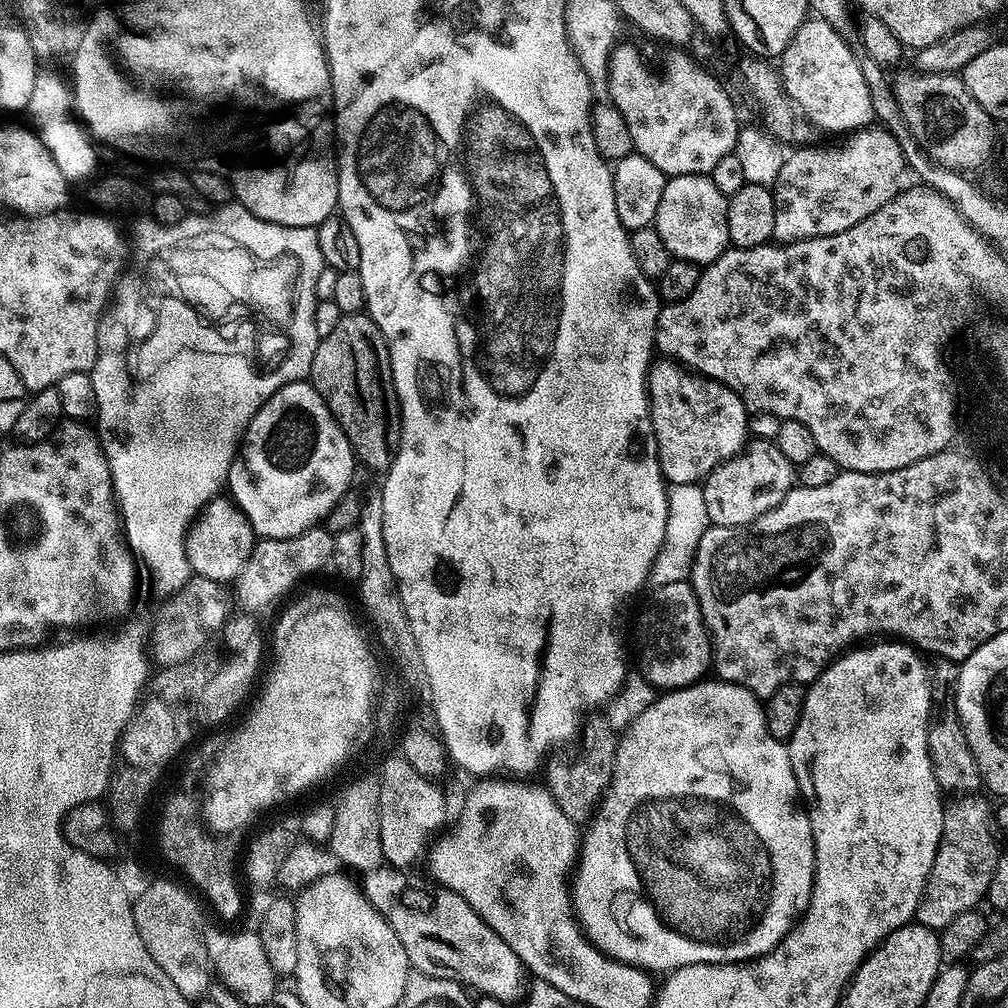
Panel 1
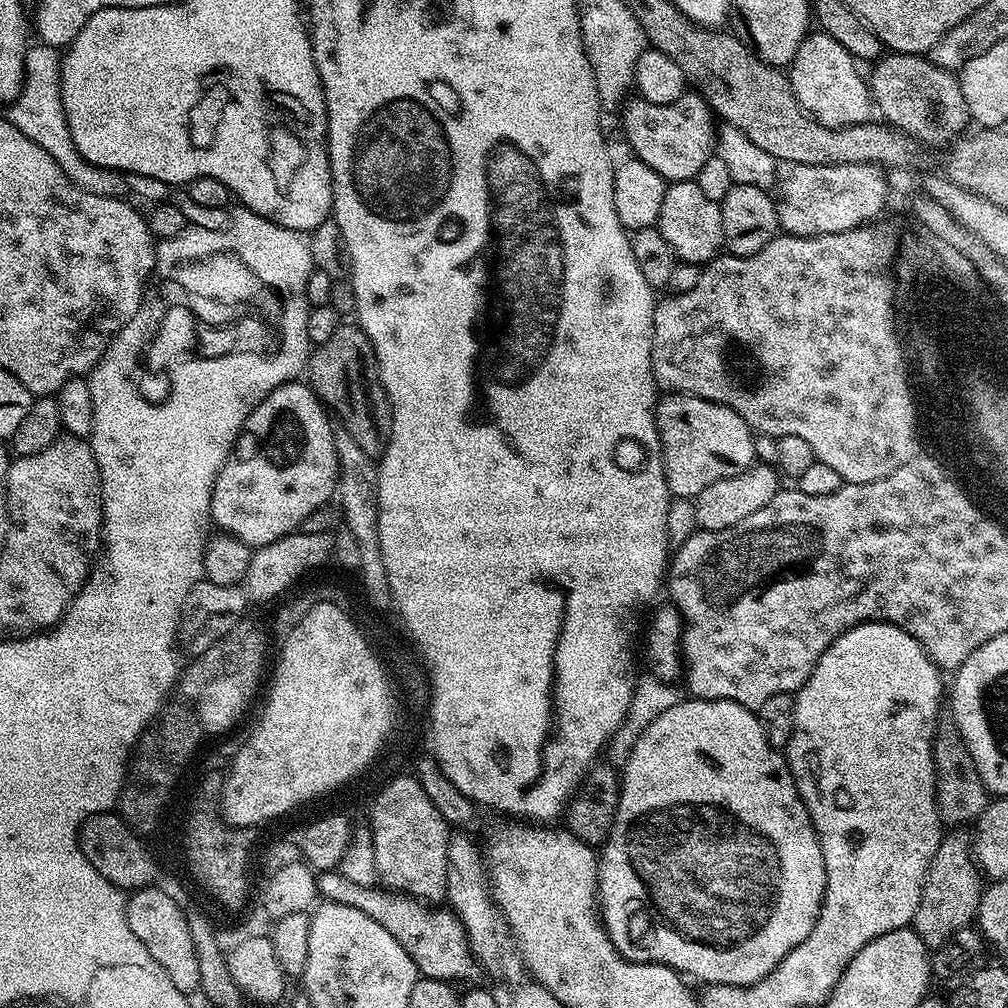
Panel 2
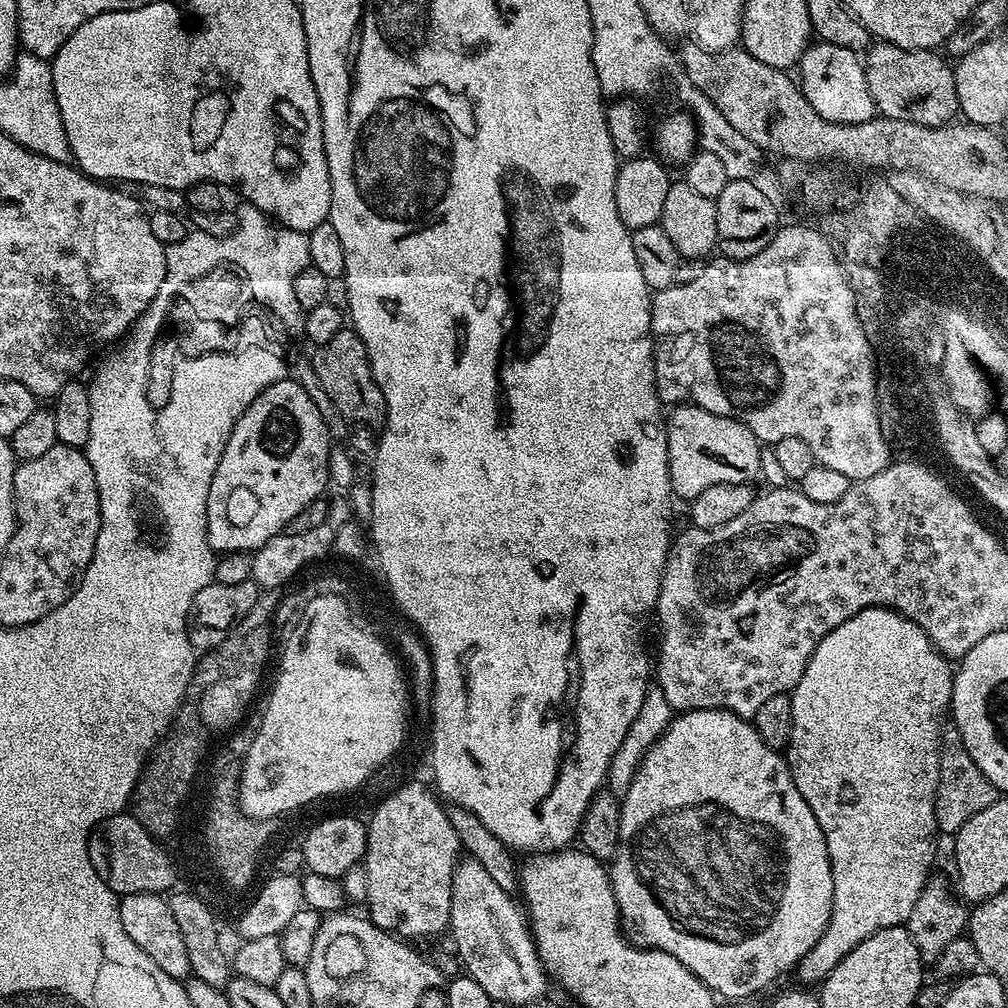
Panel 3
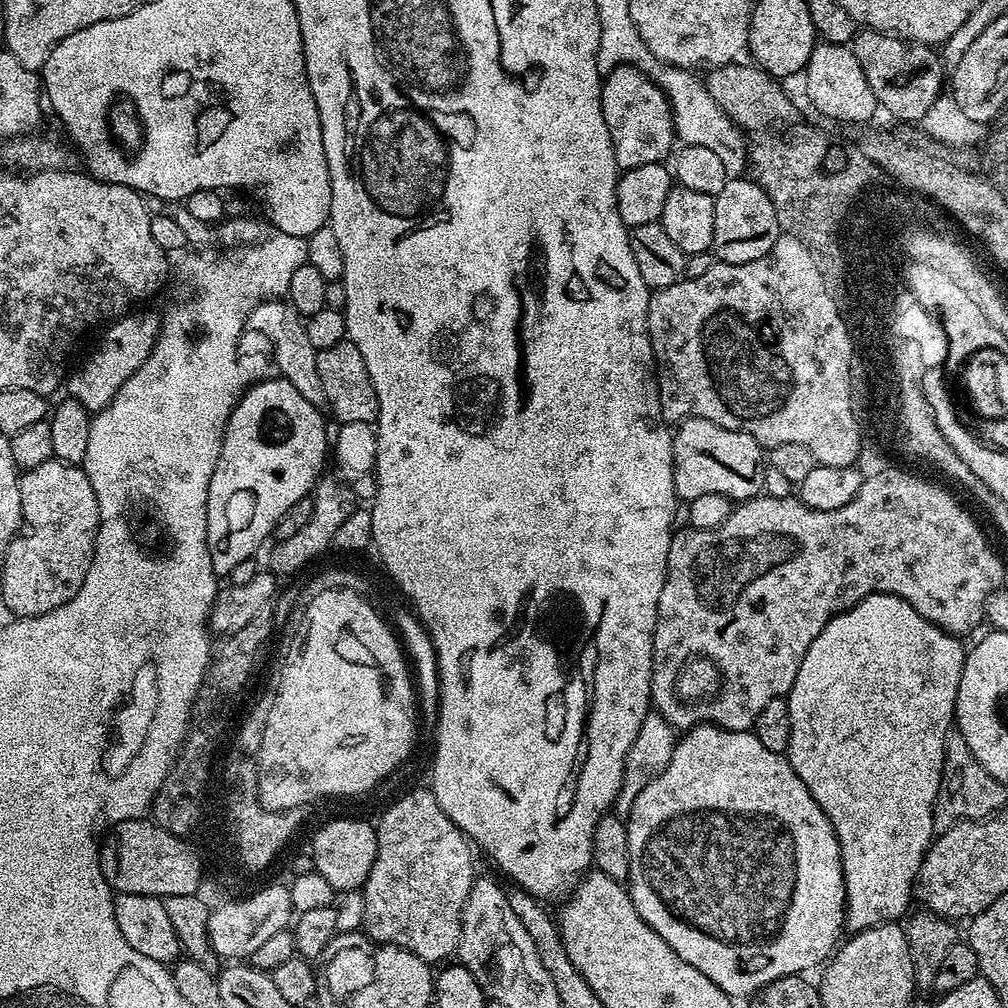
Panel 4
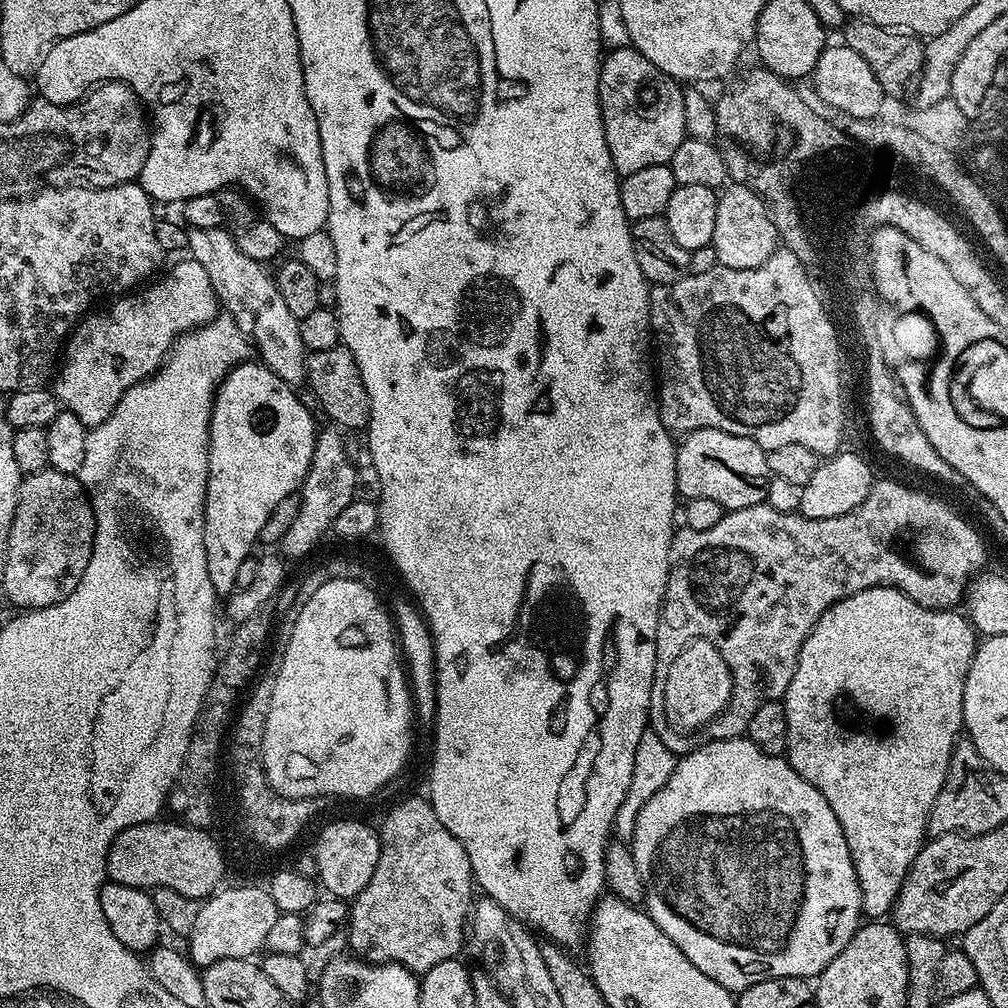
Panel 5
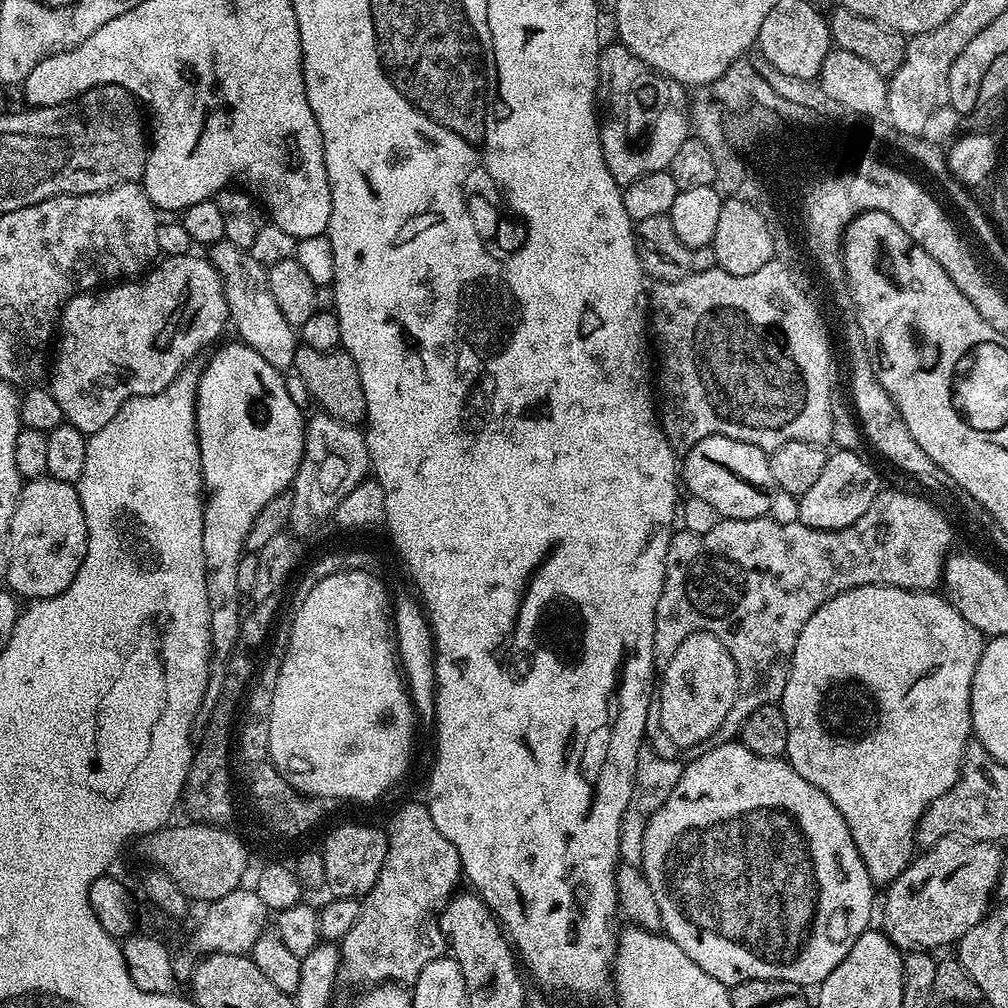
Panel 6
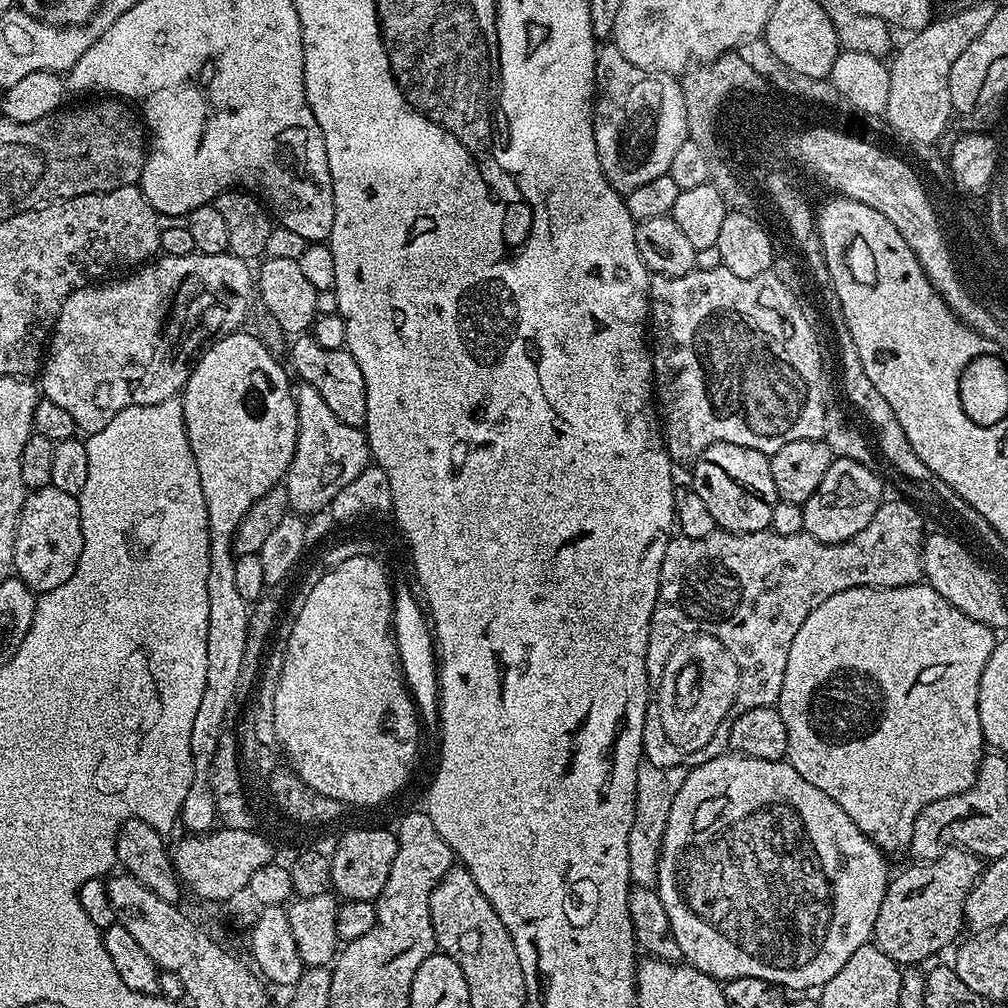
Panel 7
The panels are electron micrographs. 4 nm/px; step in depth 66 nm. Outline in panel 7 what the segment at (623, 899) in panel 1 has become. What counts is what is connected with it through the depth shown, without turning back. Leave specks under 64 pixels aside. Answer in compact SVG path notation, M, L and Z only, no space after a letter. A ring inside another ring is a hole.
M716 756L705 764L700 764L689 771L686 782L682 782L682 790L678 790L678 798L674 798L674 806L670 806L670 818L666 822L666 834L660 847L658 862L658 878L655 891L660 893L662 906L666 906L666 914L670 914L670 926L674 938L680 947L681 957L699 972L707 976L727 982L734 978L762 978L771 984L778 984L785 990L791 988L823 988L842 966L846 966L850 954L863 944L872 940L874 922L878 918L878 910L882 906L882 898L888 889L890 871L885 853L880 851L873 840L830 798L830 794L822 794L818 786L810 786L794 766L784 760L763 760L749 756Z

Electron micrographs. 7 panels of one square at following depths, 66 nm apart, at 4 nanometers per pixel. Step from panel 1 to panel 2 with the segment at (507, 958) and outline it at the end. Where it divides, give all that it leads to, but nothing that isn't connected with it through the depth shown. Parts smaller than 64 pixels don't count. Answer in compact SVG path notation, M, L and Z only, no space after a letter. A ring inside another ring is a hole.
M321 871L316 878L317 893L329 904L349 904L362 914L370 914L374 922L386 926L394 938L410 954L416 963L417 973L429 980L457 982L468 980L482 972L481 965L472 955L472 947L468 944L468 935L456 913L444 906L429 906L406 892L389 890L383 886L355 885L339 871Z

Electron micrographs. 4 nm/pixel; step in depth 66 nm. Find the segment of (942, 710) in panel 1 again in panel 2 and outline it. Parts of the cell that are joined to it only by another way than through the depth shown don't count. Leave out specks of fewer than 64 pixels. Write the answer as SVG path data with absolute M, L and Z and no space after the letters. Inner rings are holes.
M951 714L941 715L936 722L936 734L932 737L932 761L936 767L936 808L940 812L940 819L948 826L962 826L966 820L975 821L984 813L990 803L988 787L975 769L974 759L966 748L962 734L959 733L956 719Z

